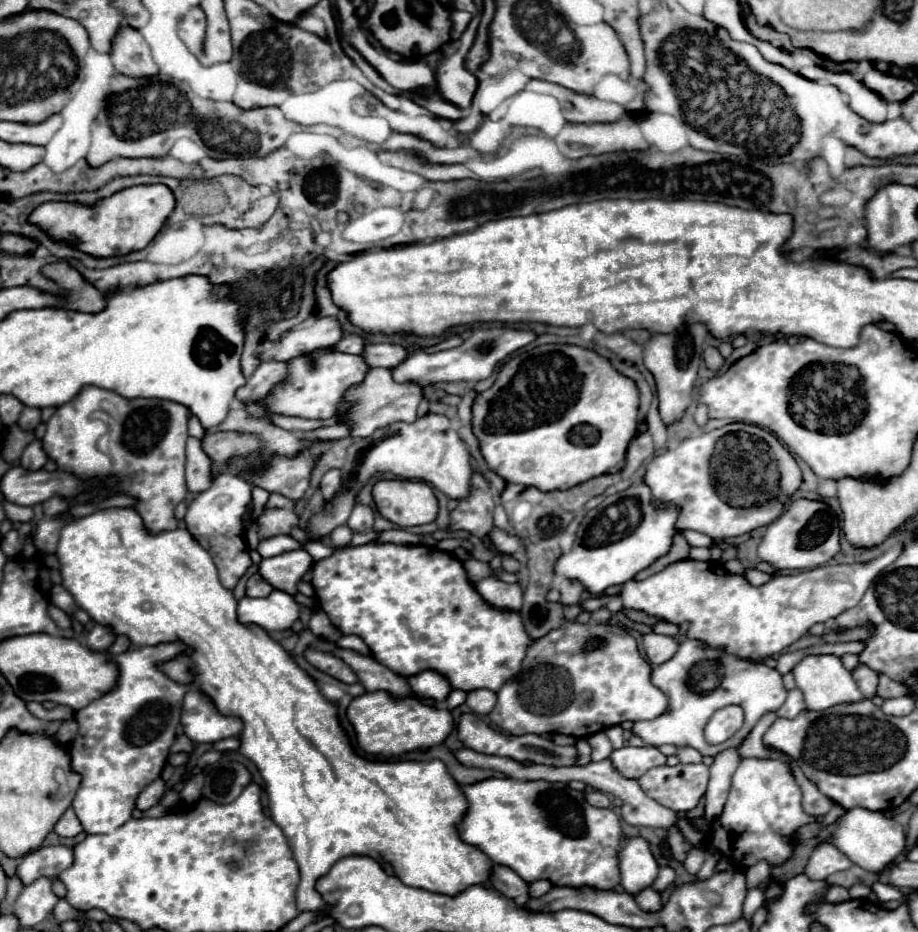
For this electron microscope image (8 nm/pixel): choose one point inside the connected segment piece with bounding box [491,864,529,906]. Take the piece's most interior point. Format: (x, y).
(504, 880)

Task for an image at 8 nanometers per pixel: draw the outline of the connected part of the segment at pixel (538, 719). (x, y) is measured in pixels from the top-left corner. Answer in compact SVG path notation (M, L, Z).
M573 622L569 624L567 628L557 628L557 630L551 630L545 638L539 638L537 642L533 642L529 646L529 654L525 656L523 660L523 666L521 666L521 672L517 676L513 676L499 692L497 692L497 704L495 708L491 710L489 714L489 720L491 724L495 724L497 728L501 728L503 732L509 732L509 734L567 734L567 736L573 736L573 738L587 738L591 734L597 734L597 732L603 732L611 726L617 726L625 720L631 720L631 722L639 722L639 720L653 720L657 716L661 716L667 708L669 708L669 702L667 702L667 696L657 690L657 686L651 684L651 666L643 660L643 656L639 654L637 650L637 644L635 644L635 638L631 634L627 634L625 630L617 628L617 626L611 626L611 624L581 624L581 622Z

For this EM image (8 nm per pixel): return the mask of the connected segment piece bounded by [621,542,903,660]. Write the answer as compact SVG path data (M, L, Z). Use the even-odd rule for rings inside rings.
M899 542L877 560L865 564L821 566L795 576L773 576L763 586L751 586L745 576L725 572L721 562L681 560L641 582L625 582L621 600L623 608L643 610L671 624L689 622L687 638L699 640L709 648L721 648L741 660L761 660L801 640L811 626L857 606L873 578L901 554L901 546Z

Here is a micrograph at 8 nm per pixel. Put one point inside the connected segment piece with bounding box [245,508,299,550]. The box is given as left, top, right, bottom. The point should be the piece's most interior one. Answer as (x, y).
(272, 522)

